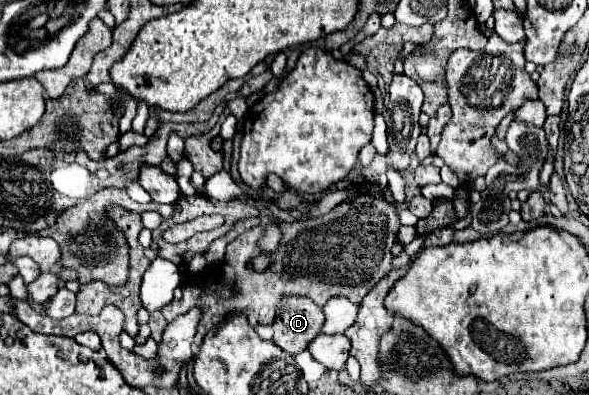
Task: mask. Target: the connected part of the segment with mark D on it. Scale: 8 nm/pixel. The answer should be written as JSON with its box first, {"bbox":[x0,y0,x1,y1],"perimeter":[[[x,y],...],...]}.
{"bbox":[273,295,325,355],"perimeter":[[[287,295],[279,301],[277,319],[273,323],[275,329],[275,345],[283,351],[297,355],[307,349],[307,345],[321,333],[325,323],[323,309],[311,303],[307,297]]]}

